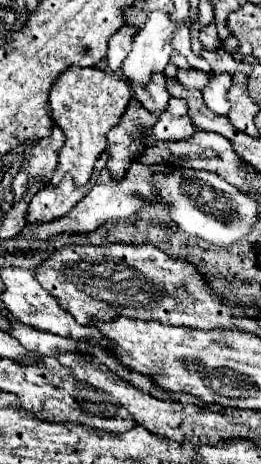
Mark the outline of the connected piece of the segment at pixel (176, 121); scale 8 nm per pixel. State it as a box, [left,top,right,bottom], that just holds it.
[154,97,194,141]

